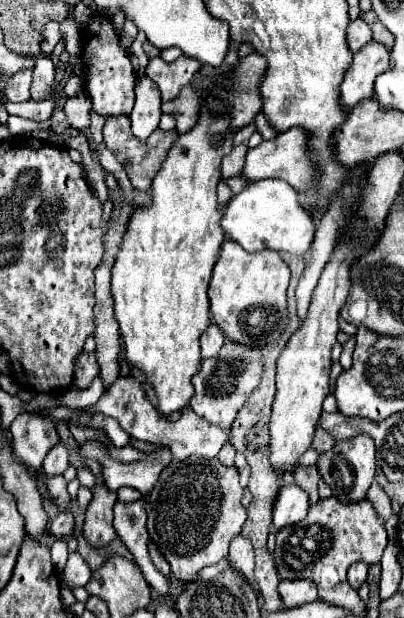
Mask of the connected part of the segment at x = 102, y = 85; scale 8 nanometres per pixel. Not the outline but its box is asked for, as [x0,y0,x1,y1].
[83,16,137,116]

